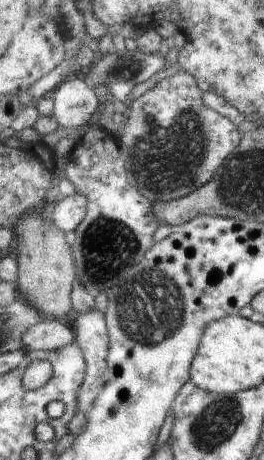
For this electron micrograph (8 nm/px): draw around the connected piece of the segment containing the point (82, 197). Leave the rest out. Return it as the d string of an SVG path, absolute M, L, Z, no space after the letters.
M75 194L57 203L51 220L59 225L65 233L71 235L85 221L89 213L89 197L85 194Z

